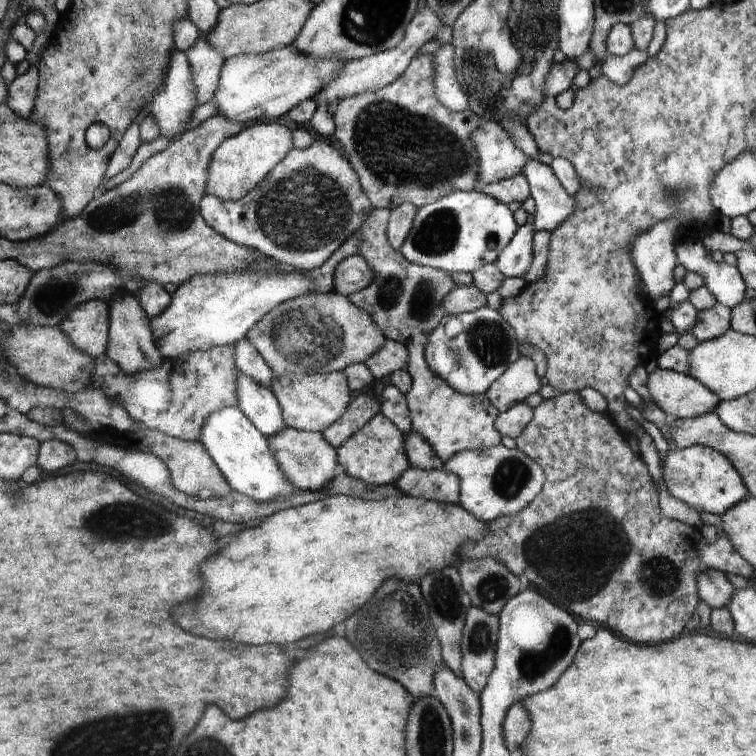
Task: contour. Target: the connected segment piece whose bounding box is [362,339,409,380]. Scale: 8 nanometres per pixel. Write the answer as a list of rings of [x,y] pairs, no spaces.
[[[387,339],[382,348],[376,350],[362,364],[370,370],[372,378],[380,380],[396,370],[404,370],[406,362],[409,362],[409,350],[406,350],[406,346],[396,340]]]

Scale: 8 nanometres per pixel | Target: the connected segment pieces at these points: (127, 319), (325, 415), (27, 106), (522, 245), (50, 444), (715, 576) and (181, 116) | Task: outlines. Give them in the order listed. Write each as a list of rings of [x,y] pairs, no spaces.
[[[125,289],[112,302],[110,309],[109,344],[105,350],[108,358],[125,374],[140,374],[146,370],[154,370],[162,365],[162,354],[154,342],[153,330],[150,330],[150,318],[141,306],[138,298],[130,295]]]
[[[344,371],[326,374],[274,374],[269,389],[273,391],[282,409],[286,426],[321,433],[332,426],[340,417],[344,416],[352,401],[349,382]]]
[[[38,62],[30,65],[24,75],[18,76],[10,87],[10,96],[6,104],[22,114],[26,120],[30,118],[34,110],[36,95],[39,94]]]
[[[528,216],[528,222],[518,227],[517,234],[501,252],[501,256],[495,262],[498,270],[505,277],[515,276],[522,278],[530,266],[533,265],[533,234],[535,216]]]
[[[50,440],[40,443],[37,466],[44,476],[53,476],[54,472],[70,466],[76,460],[76,450],[68,442]]]
[[[710,569],[702,570],[698,574],[698,594],[712,609],[726,607],[734,596],[734,586],[724,575],[724,572]]]
[[[176,50],[170,54],[170,64],[168,64],[168,74],[164,78],[164,84],[154,94],[146,112],[158,124],[160,135],[173,141],[176,136],[180,136],[180,132],[186,126],[186,122],[190,120],[194,108],[196,108],[196,84],[194,84],[192,72],[190,72],[190,62],[184,52]]]

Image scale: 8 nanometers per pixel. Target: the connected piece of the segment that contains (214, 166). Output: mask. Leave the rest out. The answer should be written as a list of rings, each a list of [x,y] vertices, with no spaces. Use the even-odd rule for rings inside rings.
[[[278,120],[255,122],[245,126],[236,136],[222,142],[214,152],[208,166],[209,180],[205,194],[212,194],[224,202],[244,198],[273,172],[293,147],[293,132],[278,123]]]

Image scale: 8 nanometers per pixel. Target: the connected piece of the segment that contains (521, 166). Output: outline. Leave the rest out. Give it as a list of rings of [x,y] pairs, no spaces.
[[[481,120],[472,139],[480,158],[478,181],[481,186],[523,174],[530,162],[530,158],[512,142],[508,132],[497,122]]]

